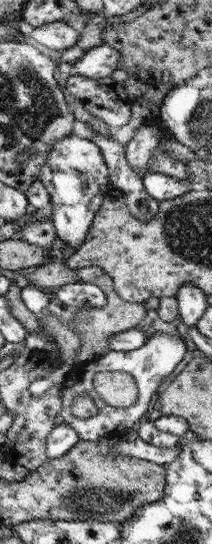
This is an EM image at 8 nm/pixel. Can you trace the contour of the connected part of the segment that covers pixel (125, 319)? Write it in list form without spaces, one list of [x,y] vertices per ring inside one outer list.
[[[101,273],[93,283],[97,284],[104,291],[107,303],[100,308],[85,308],[85,310],[79,310],[77,316],[73,318],[73,322],[71,322],[70,326],[75,329],[76,334],[79,333],[82,341],[82,346],[73,359],[75,364],[88,361],[95,363],[105,351],[109,351],[108,341],[112,335],[139,327],[141,324],[146,323],[144,304],[126,302],[124,299],[121,299],[121,296],[115,291],[114,283],[110,275]]]

